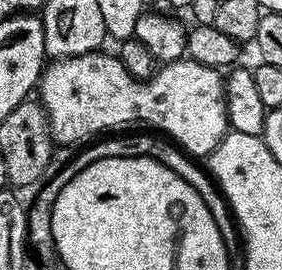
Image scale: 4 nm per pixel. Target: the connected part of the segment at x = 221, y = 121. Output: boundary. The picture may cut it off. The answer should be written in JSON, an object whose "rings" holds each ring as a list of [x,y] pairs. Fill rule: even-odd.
{"rings":[[[94,52],[74,58],[58,58],[46,65],[39,83],[39,94],[40,90],[39,101],[49,115],[49,131],[57,144],[81,144],[102,132],[112,131],[109,130],[112,126],[125,126],[128,122],[141,121],[162,130],[166,139],[174,138],[174,143],[188,155],[205,158],[229,131],[228,103],[222,73],[190,58],[164,63],[153,77],[144,80],[132,78],[127,68],[123,68],[120,57],[115,54]]]}

